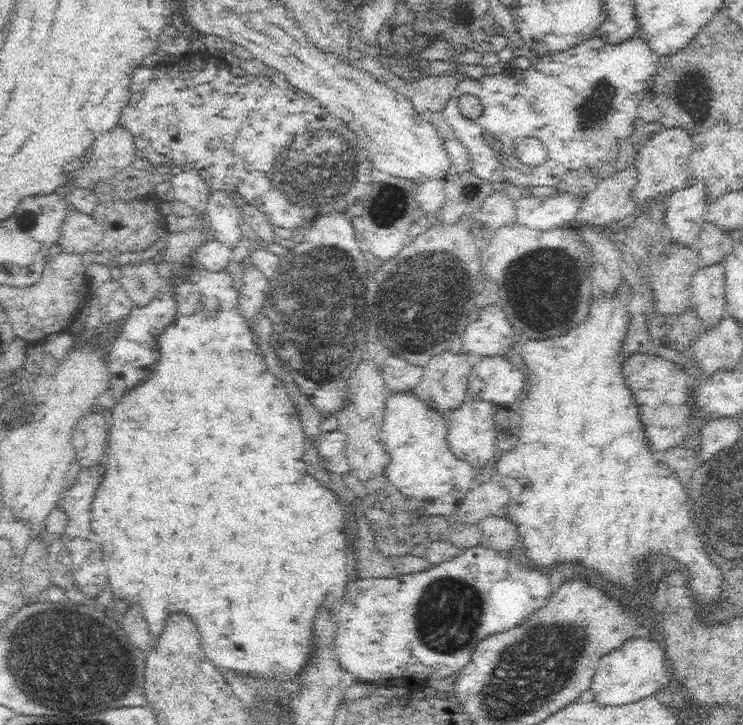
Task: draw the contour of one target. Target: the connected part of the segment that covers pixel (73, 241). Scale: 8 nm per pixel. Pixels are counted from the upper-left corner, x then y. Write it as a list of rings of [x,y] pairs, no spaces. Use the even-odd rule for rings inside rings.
[[[71,207],[61,227],[58,244],[64,252],[80,253],[82,249],[92,246],[99,234],[97,230],[98,222],[92,215],[81,214]]]

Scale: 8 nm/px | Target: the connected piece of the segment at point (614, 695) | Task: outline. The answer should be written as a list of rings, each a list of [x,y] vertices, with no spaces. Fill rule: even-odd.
[[[630,638],[622,648],[612,650],[600,660],[599,670],[593,679],[595,699],[600,698],[602,704],[628,704],[637,701],[638,698],[645,698],[648,694],[654,694],[658,688],[668,685],[672,678],[669,661],[662,642],[658,644],[652,638]],[[670,672],[670,674],[668,674]],[[670,676],[670,678],[668,678]]]

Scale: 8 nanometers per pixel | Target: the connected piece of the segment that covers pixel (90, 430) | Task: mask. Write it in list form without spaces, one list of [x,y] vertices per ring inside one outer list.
[[[93,413],[80,420],[80,428],[72,438],[74,460],[80,470],[96,468],[106,454],[106,436],[108,436],[108,422],[102,416],[92,416]]]

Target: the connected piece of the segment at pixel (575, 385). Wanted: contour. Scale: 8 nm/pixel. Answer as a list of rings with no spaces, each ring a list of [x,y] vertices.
[[[630,270],[626,272],[625,275],[620,278],[620,282],[618,282],[618,288],[616,288],[616,292],[614,294],[600,294],[600,296],[592,296],[590,298],[590,304],[588,304],[588,314],[586,314],[586,318],[582,320],[582,322],[578,322],[574,328],[570,328],[566,334],[562,334],[562,336],[550,336],[550,338],[544,338],[544,340],[528,340],[524,346],[522,346],[522,358],[526,360],[526,366],[528,366],[528,384],[526,384],[526,392],[521,394],[522,398],[516,400],[515,404],[520,404],[520,408],[524,408],[522,410],[522,432],[520,432],[520,438],[518,438],[518,444],[512,448],[512,452],[510,454],[506,454],[506,456],[502,456],[502,460],[500,460],[500,464],[498,464],[498,468],[500,468],[500,474],[502,474],[502,482],[508,486],[508,490],[510,490],[510,494],[512,494],[512,500],[510,500],[510,516],[512,516],[512,520],[516,520],[516,524],[518,524],[518,528],[520,528],[520,534],[522,534],[522,538],[524,538],[524,542],[526,542],[526,548],[528,548],[528,554],[530,554],[530,558],[536,562],[536,564],[548,564],[548,562],[552,562],[554,558],[568,558],[568,556],[580,556],[586,564],[590,564],[590,566],[594,566],[594,568],[598,568],[598,570],[602,570],[602,572],[606,572],[604,576],[606,578],[612,578],[612,580],[618,580],[618,582],[622,582],[622,584],[626,584],[626,586],[634,586],[634,574],[632,574],[632,570],[634,570],[634,560],[636,560],[636,556],[642,556],[642,554],[646,554],[646,550],[648,552],[660,552],[660,550],[664,550],[666,554],[670,554],[670,556],[674,556],[676,560],[680,560],[680,563],[685,564],[686,566],[686,575],[688,578],[689,585],[693,591],[695,600],[697,604],[708,604],[710,601],[714,600],[717,597],[717,594],[720,592],[721,584],[723,580],[723,572],[720,568],[718,563],[715,563],[712,560],[712,557],[706,551],[705,544],[702,544],[702,536],[698,534],[698,528],[692,528],[692,518],[690,518],[690,506],[686,504],[686,492],[688,490],[684,490],[684,484],[680,482],[680,478],[674,478],[672,474],[670,474],[670,468],[668,468],[668,464],[666,462],[662,462],[662,460],[654,460],[654,454],[652,454],[652,444],[650,444],[650,440],[648,440],[648,432],[646,432],[646,424],[644,424],[644,418],[642,418],[642,412],[640,412],[640,406],[638,406],[638,402],[636,402],[636,396],[634,396],[634,392],[632,392],[632,388],[628,386],[628,378],[626,378],[626,374],[624,374],[624,358],[622,358],[622,354],[627,353],[624,352],[625,345],[628,339],[628,330],[630,330],[630,302],[632,302],[632,296],[637,294],[637,287],[639,277],[633,275]]]

